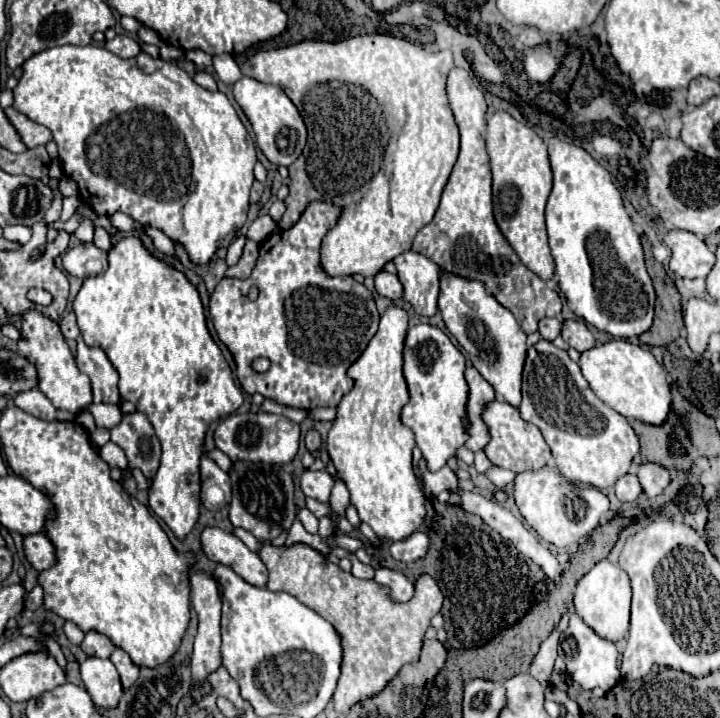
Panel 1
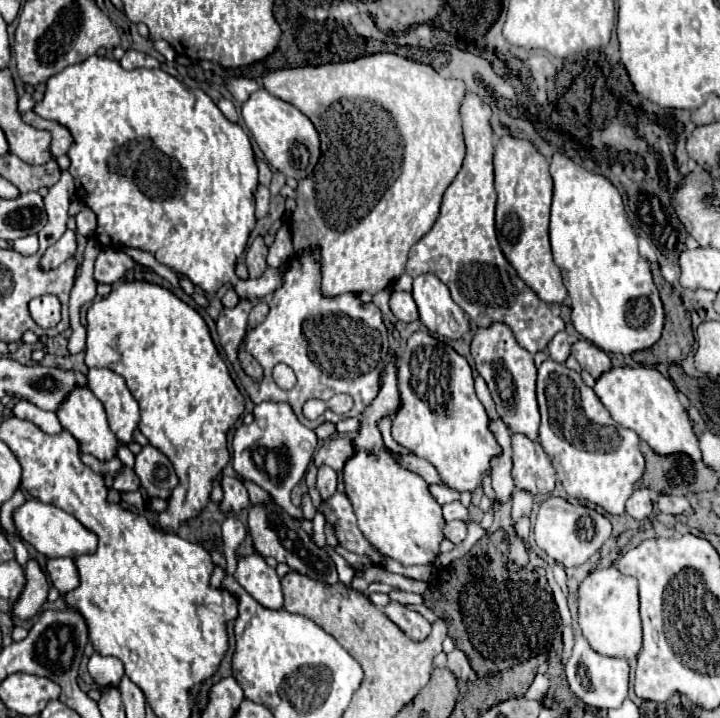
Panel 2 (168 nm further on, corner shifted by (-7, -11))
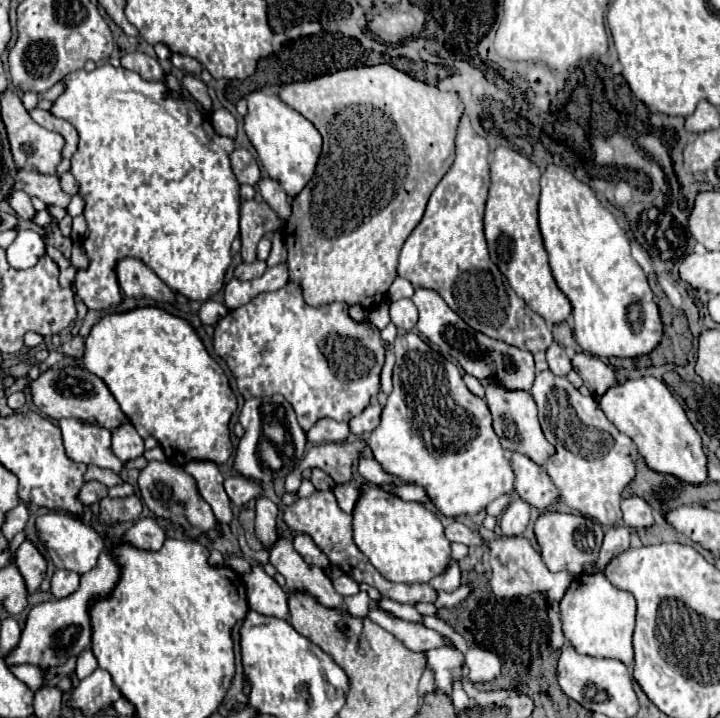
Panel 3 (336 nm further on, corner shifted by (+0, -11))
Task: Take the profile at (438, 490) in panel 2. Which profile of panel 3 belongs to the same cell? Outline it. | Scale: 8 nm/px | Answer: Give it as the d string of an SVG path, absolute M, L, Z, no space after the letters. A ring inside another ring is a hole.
M360 457L358 459L358 473L362 479L366 479L368 483L374 483L374 485L380 485L380 483L396 483L396 485L404 485L400 479L384 473L380 469L380 465L374 461L374 459L368 459L368 457Z

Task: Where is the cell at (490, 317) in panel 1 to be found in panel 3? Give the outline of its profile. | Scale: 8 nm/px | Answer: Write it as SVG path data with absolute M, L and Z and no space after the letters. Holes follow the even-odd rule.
M490 381L490 385L486 387L486 403L488 403L488 407L492 411L492 417L494 417L494 431L500 437L500 443L502 443L504 449L526 455L536 465L544 465L550 459L554 447L546 441L546 437L540 429L536 403L534 403L530 393L526 393L526 391L506 391L506 389L498 387L494 381Z

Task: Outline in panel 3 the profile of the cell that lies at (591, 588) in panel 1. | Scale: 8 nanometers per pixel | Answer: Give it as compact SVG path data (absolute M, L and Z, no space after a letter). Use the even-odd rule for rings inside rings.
M604 573L576 577L560 601L562 633L576 651L590 657L610 657L624 665L634 663L632 631L634 631L636 601L628 591L616 589Z

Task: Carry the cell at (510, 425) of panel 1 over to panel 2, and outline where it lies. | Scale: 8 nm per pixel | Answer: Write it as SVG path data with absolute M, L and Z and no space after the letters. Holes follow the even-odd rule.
M515 433L511 437L513 445L513 481L517 489L527 489L529 493L549 495L555 487L555 469L551 459L537 441L527 439L527 435Z

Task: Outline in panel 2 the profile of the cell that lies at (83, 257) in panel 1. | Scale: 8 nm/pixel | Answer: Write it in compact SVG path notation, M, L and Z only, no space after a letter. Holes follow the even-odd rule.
M103 249L97 255L93 279L97 283L111 285L111 283L119 281L121 277L125 277L125 273L135 269L135 267L137 267L137 263L131 257L127 257L123 251L119 251L119 249Z

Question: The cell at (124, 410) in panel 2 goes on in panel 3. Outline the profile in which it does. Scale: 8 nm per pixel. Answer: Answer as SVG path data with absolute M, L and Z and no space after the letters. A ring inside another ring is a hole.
M124 425L112 433L112 451L120 461L126 463L136 457L142 457L144 441L132 425Z

